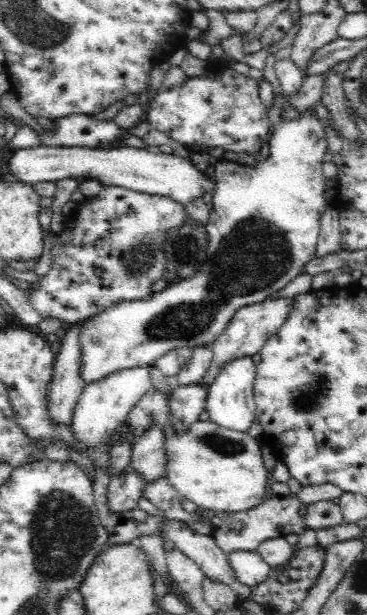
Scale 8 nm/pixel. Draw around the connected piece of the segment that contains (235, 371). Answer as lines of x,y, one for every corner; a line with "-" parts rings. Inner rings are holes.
251,356
233,358
231,362
223,364
211,382
205,400
204,408
209,413
210,421
224,429
246,432
255,420
254,378
256,363

